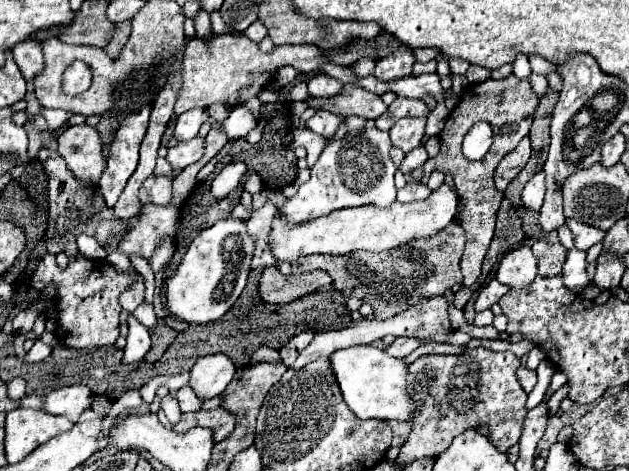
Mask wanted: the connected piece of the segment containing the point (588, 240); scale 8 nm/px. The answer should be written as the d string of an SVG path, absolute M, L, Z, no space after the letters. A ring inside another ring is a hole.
M566 219L566 225L568 225L568 229L570 229L572 235L574 235L574 245L576 245L576 249L580 249L580 251L588 251L592 245L604 241L606 231L602 231L602 229L582 225L580 221L574 221L574 219Z

